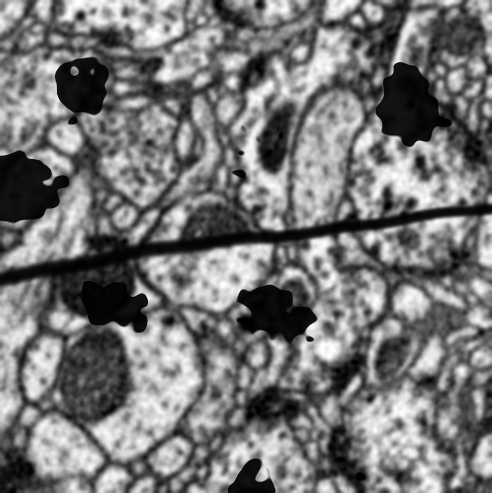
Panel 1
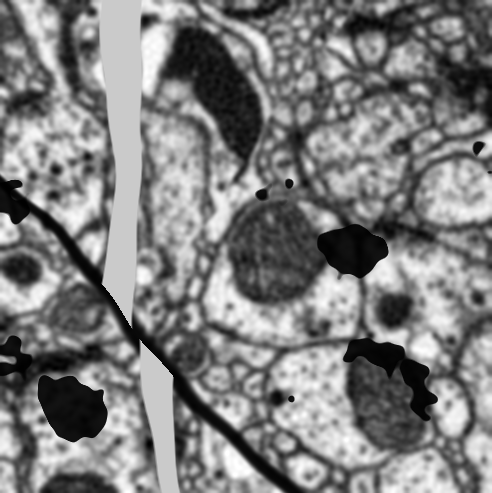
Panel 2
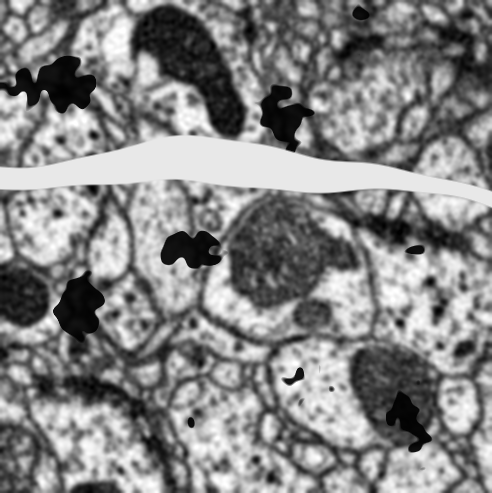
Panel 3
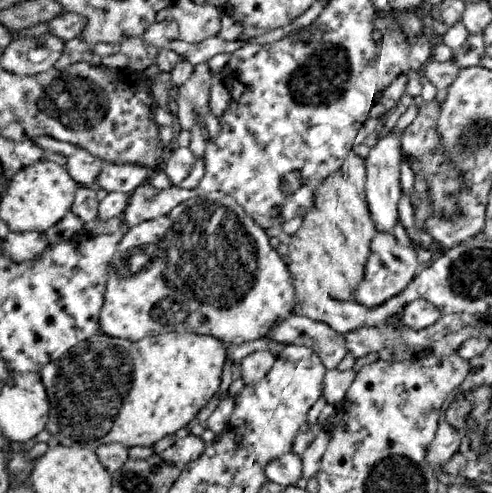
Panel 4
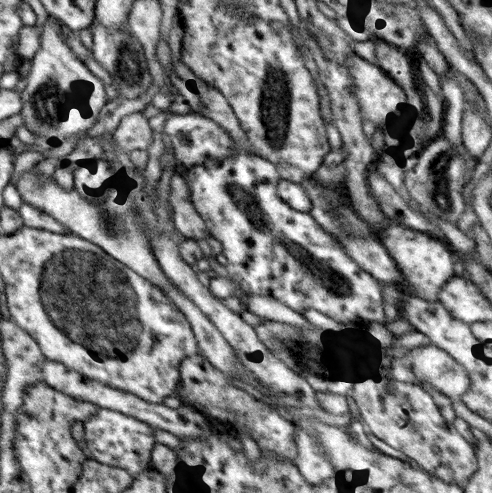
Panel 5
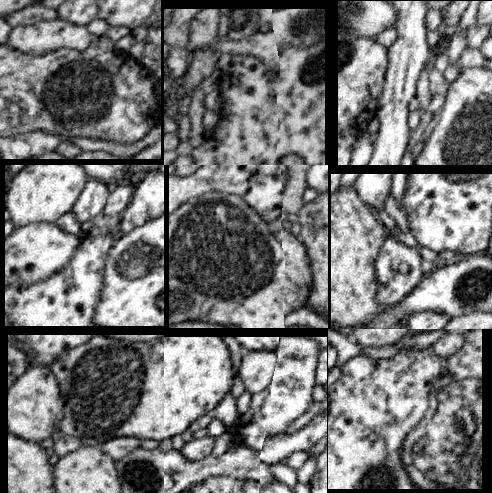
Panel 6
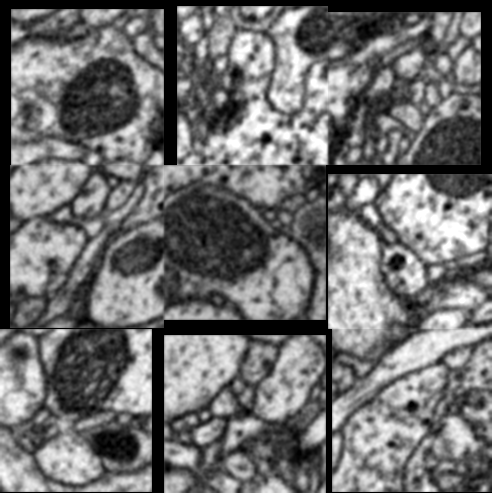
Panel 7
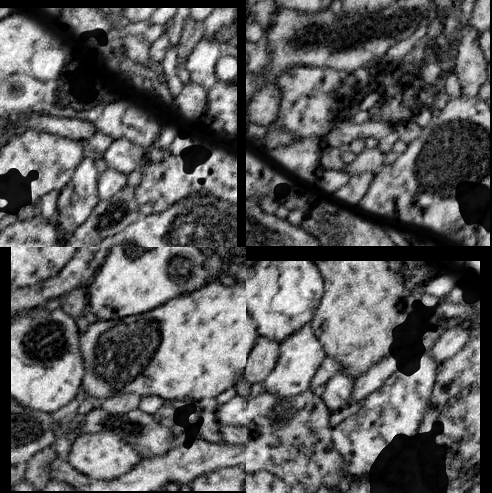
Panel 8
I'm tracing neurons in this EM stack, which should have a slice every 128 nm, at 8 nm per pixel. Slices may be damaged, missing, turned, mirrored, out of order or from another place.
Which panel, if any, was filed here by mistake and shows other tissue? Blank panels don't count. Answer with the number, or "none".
5

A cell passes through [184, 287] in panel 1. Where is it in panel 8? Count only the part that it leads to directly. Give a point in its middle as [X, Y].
[180, 248]

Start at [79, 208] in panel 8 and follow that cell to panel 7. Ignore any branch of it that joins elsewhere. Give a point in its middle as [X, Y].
[92, 204]

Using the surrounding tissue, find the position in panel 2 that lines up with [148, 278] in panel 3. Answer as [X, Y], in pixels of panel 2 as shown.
[157, 259]

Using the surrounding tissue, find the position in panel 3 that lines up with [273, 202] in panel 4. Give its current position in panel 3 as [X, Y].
[214, 210]

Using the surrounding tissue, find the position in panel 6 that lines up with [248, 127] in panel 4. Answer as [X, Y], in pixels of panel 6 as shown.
[249, 131]

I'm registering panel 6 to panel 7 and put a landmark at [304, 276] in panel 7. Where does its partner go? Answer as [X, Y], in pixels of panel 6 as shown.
[310, 274]

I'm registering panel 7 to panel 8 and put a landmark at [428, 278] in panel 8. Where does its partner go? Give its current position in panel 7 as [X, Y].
[424, 300]

